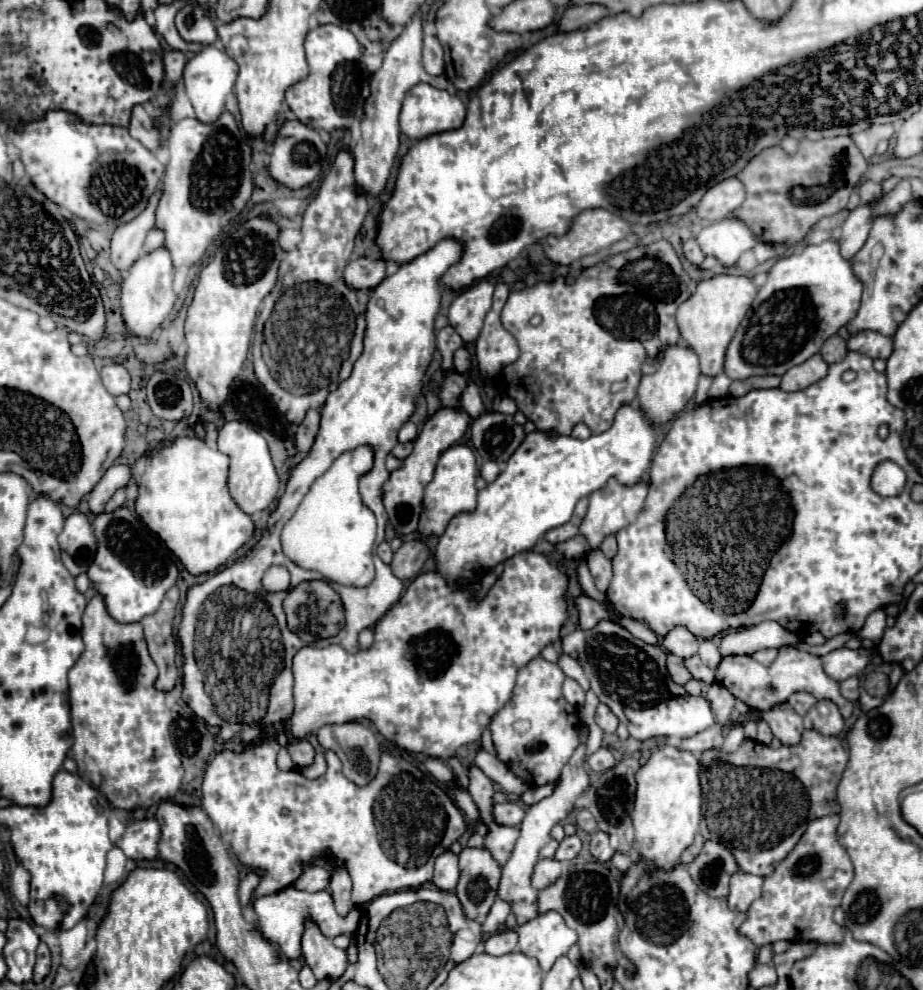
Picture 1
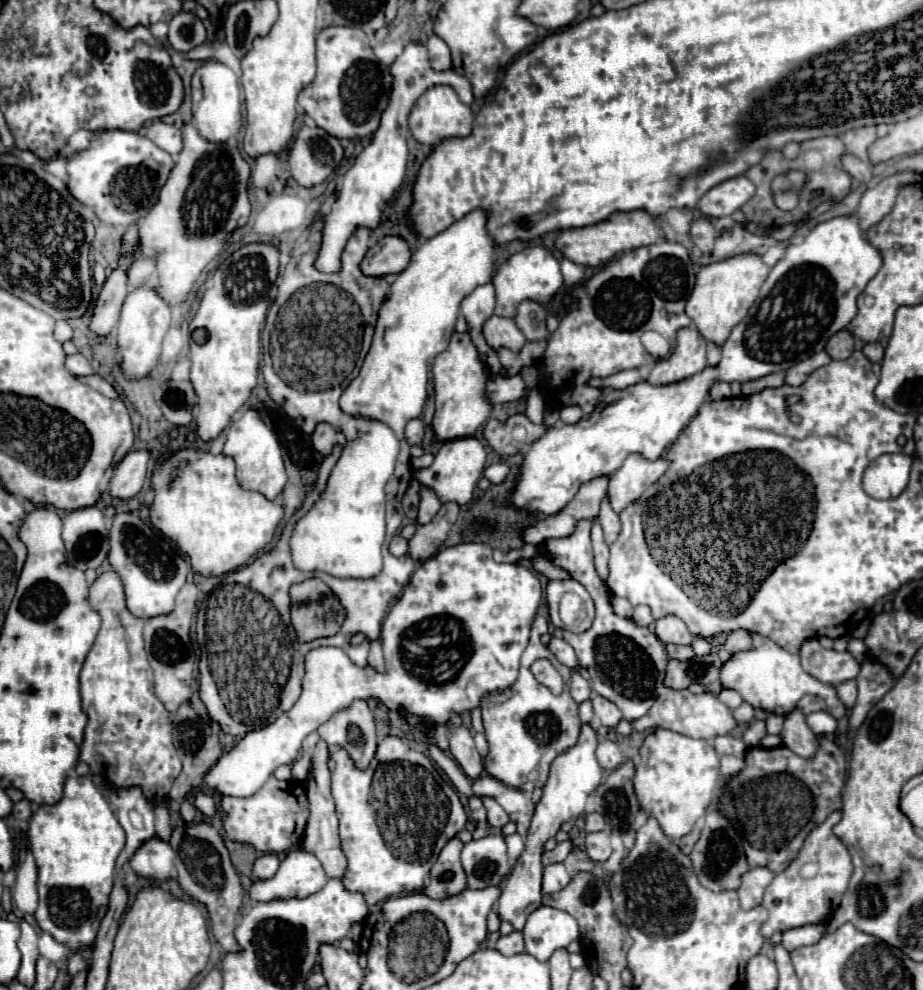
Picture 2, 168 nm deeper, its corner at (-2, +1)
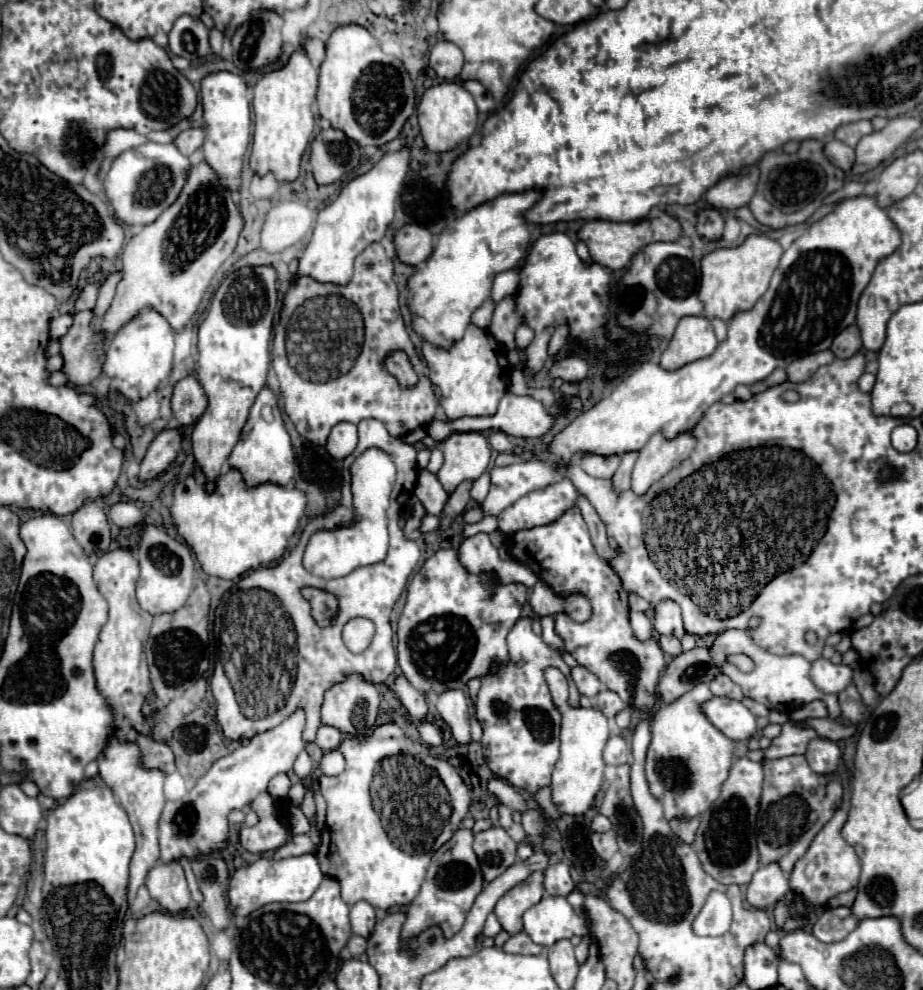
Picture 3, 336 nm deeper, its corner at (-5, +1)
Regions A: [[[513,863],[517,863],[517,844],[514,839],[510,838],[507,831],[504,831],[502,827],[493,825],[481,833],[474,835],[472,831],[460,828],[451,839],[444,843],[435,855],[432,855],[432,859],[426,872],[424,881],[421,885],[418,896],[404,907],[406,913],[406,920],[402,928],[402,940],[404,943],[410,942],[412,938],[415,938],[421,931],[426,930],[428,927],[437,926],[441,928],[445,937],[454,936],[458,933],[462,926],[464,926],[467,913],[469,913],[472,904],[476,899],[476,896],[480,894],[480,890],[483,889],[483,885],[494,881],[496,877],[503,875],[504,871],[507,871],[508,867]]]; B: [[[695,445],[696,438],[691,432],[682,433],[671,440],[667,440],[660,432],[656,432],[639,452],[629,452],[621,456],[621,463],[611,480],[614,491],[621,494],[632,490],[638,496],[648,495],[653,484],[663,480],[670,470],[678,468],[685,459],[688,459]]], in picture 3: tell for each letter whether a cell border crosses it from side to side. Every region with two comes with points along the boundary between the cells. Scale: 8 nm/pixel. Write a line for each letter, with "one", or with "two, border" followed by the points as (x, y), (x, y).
A: two, border (474, 835), (472, 849), (478, 860), (484, 883)
B: two, border (638, 452), (630, 474), (631, 489)

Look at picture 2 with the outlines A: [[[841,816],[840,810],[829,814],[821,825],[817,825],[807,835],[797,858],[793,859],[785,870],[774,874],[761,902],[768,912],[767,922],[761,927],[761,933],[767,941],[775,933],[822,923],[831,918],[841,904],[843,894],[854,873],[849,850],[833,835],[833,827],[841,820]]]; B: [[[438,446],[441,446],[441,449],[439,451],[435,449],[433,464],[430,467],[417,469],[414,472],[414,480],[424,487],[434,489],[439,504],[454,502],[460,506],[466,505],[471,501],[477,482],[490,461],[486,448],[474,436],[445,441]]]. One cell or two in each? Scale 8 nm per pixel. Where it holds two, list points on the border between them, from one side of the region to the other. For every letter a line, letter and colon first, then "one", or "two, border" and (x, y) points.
A: one
B: one

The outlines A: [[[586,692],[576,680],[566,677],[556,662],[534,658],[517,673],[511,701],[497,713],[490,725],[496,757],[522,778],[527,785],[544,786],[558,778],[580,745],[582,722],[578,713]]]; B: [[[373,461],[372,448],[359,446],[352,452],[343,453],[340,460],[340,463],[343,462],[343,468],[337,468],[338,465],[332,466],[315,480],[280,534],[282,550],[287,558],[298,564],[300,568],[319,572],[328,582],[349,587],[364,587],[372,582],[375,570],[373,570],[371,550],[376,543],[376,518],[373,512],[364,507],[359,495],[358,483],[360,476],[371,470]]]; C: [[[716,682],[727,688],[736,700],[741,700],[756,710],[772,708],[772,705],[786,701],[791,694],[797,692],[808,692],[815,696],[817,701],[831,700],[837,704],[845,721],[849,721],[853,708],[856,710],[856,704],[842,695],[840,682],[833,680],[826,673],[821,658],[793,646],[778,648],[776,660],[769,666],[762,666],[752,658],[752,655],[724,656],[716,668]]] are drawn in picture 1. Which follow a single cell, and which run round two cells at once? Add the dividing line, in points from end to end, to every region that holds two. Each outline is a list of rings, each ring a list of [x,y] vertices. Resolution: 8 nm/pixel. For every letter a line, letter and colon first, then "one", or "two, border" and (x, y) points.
A: two, border (565, 676), (561, 684), (562, 696), (578, 710)
B: one
C: one

